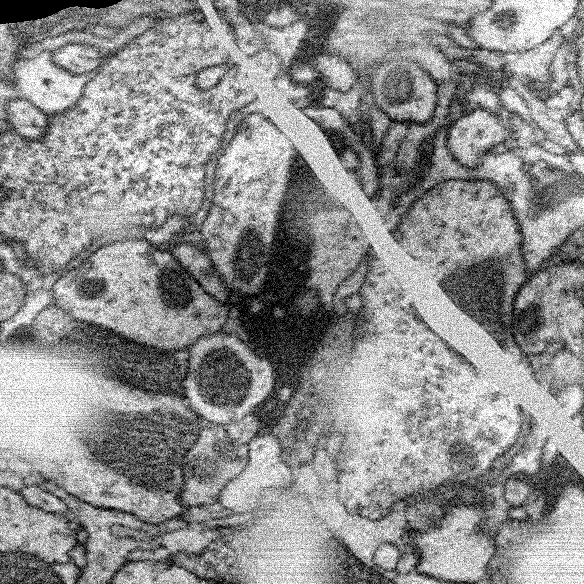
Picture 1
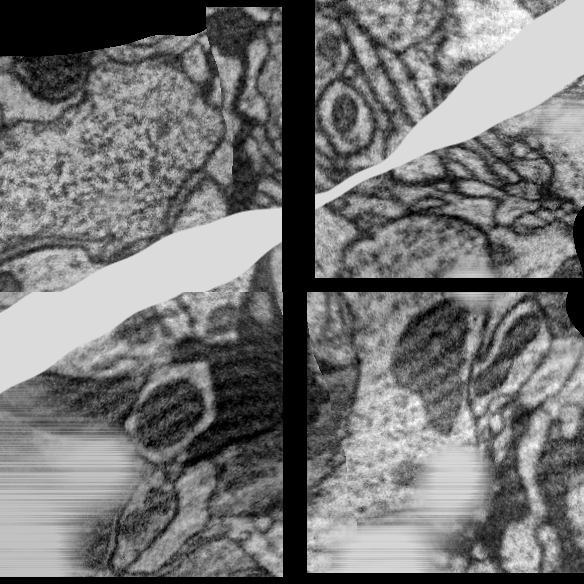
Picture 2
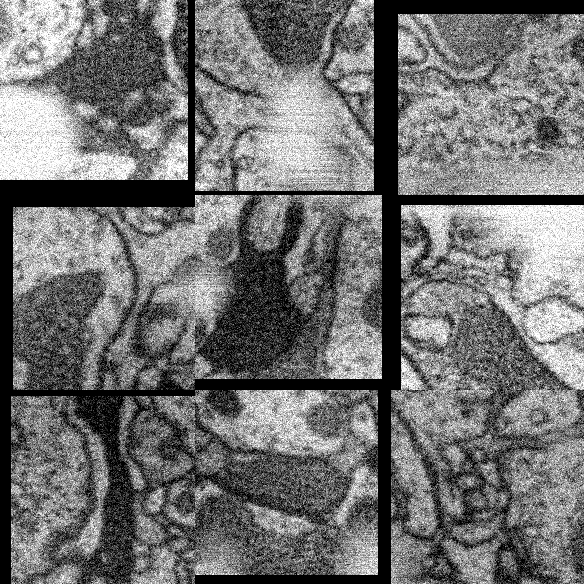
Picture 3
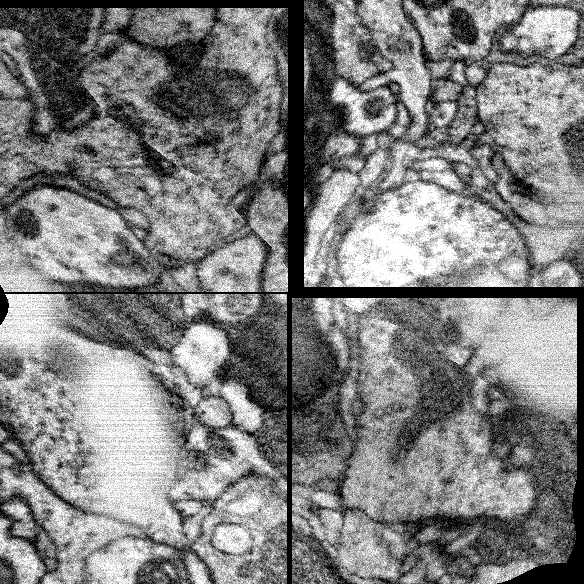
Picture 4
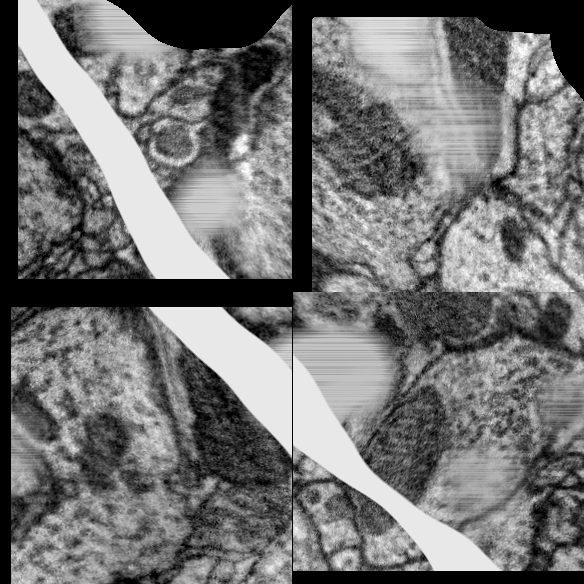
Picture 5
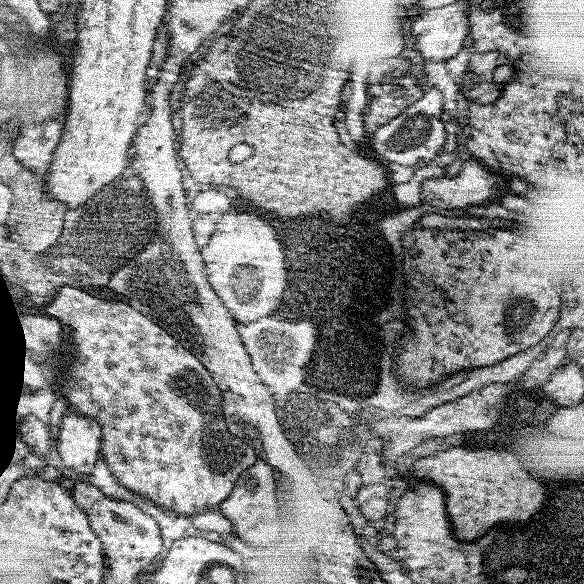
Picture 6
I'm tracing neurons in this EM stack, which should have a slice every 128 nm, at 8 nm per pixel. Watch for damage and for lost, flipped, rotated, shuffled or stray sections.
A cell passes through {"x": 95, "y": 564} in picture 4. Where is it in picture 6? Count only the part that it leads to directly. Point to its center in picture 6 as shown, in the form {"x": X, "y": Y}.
{"x": 178, "y": 580}

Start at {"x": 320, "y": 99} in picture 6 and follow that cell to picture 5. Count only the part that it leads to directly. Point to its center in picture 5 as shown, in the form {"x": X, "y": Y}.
{"x": 341, "y": 126}

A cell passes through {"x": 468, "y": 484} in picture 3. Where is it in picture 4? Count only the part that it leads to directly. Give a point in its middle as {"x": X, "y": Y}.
{"x": 446, "y": 91}

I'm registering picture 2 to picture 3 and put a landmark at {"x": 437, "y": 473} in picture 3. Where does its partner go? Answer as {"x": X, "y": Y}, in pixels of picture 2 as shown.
{"x": 407, "y": 82}

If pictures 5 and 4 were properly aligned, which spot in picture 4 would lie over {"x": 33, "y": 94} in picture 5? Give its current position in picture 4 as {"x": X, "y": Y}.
{"x": 465, "y": 26}

